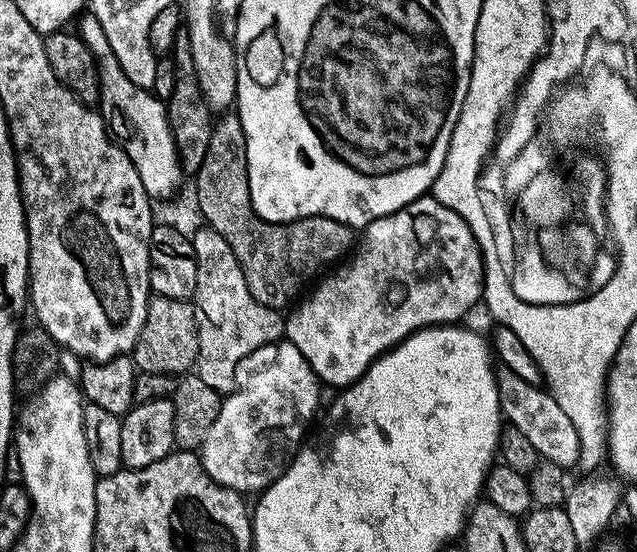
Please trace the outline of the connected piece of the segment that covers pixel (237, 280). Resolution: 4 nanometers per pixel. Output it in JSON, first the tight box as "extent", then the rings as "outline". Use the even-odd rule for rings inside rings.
{"extent":[193,226,284,394],"outline":[[[202,226],[198,233],[193,233],[194,249],[196,250],[196,290],[194,291],[193,306],[194,317],[198,323],[198,362],[196,374],[212,390],[219,394],[226,394],[234,388],[234,375],[236,366],[252,350],[260,350],[260,346],[277,344],[284,336],[284,316],[277,308],[269,308],[256,298],[248,290],[248,282],[244,282],[244,274],[240,270],[240,262],[236,262],[236,254],[232,254],[232,246],[216,234],[209,226]]]}

